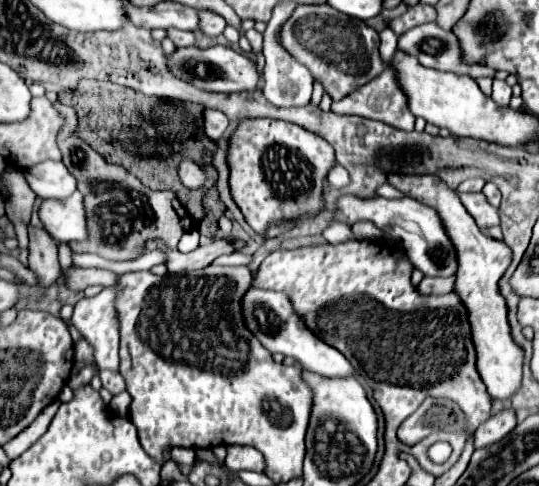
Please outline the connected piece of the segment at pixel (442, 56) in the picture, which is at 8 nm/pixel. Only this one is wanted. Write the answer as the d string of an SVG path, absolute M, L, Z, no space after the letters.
M437 23L417 25L405 31L399 37L399 49L407 55L417 57L417 61L425 67L433 67L439 71L453 71L459 75L493 78L496 71L485 65L465 65L461 61L461 51L457 37L451 31L443 31Z

